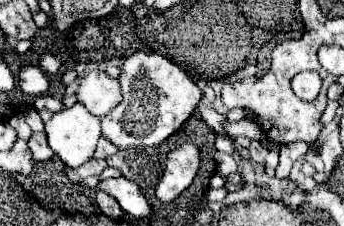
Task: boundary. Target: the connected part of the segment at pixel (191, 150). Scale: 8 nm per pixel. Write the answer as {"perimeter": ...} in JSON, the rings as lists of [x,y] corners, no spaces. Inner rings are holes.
{"perimeter":[[[184,143],[168,153],[166,169],[160,181],[160,201],[174,201],[196,177],[200,167],[200,153],[194,143]]]}

